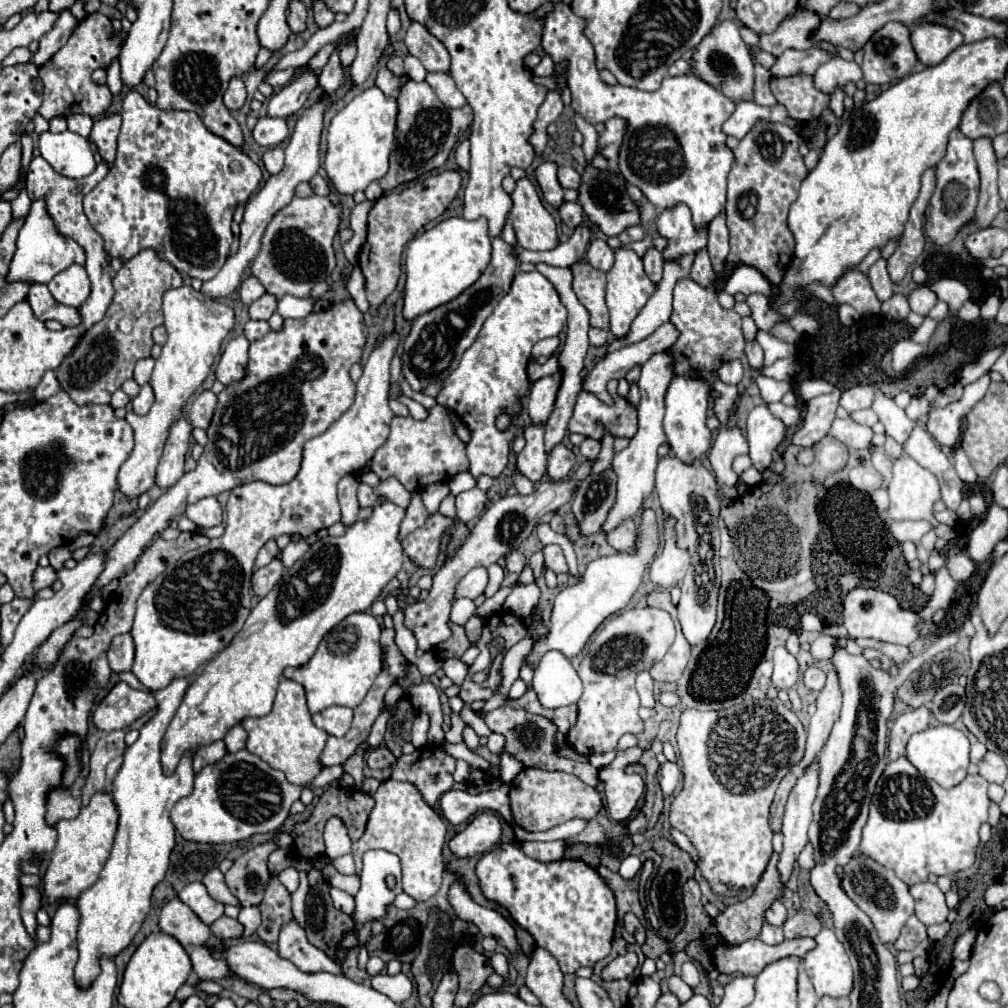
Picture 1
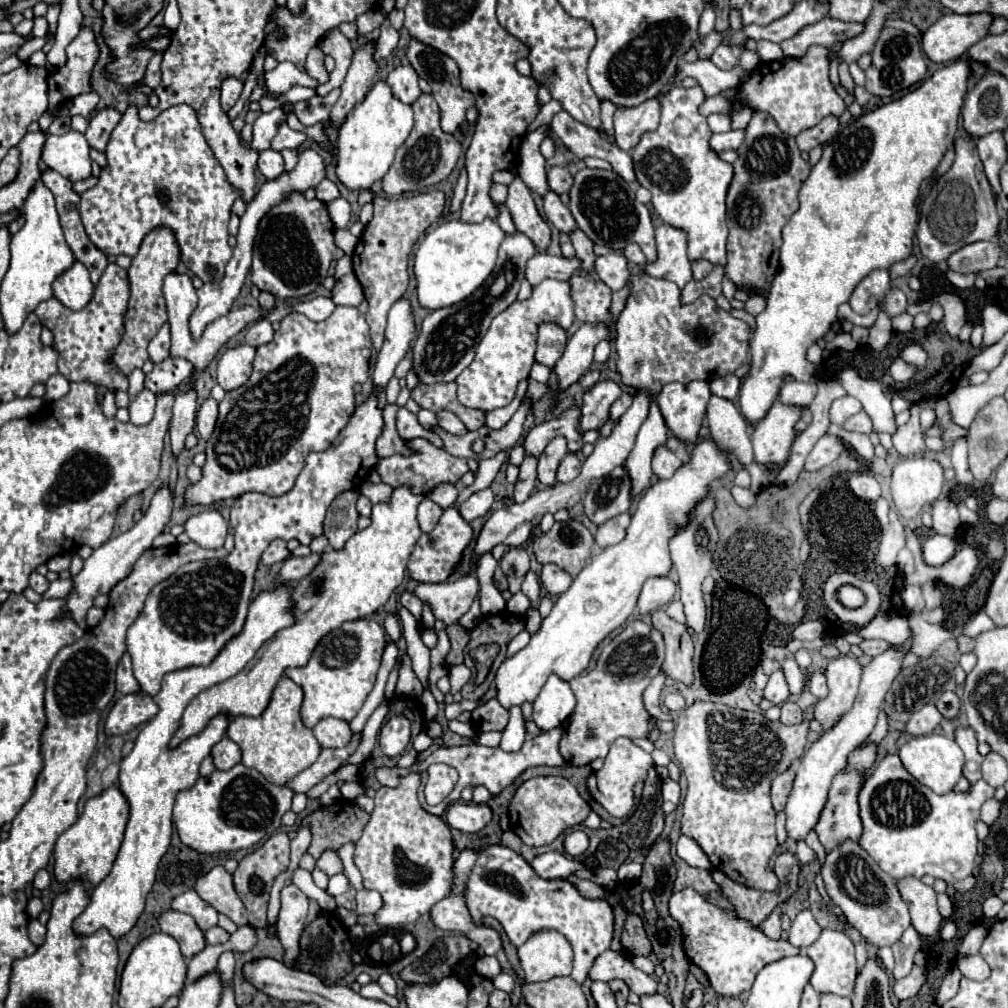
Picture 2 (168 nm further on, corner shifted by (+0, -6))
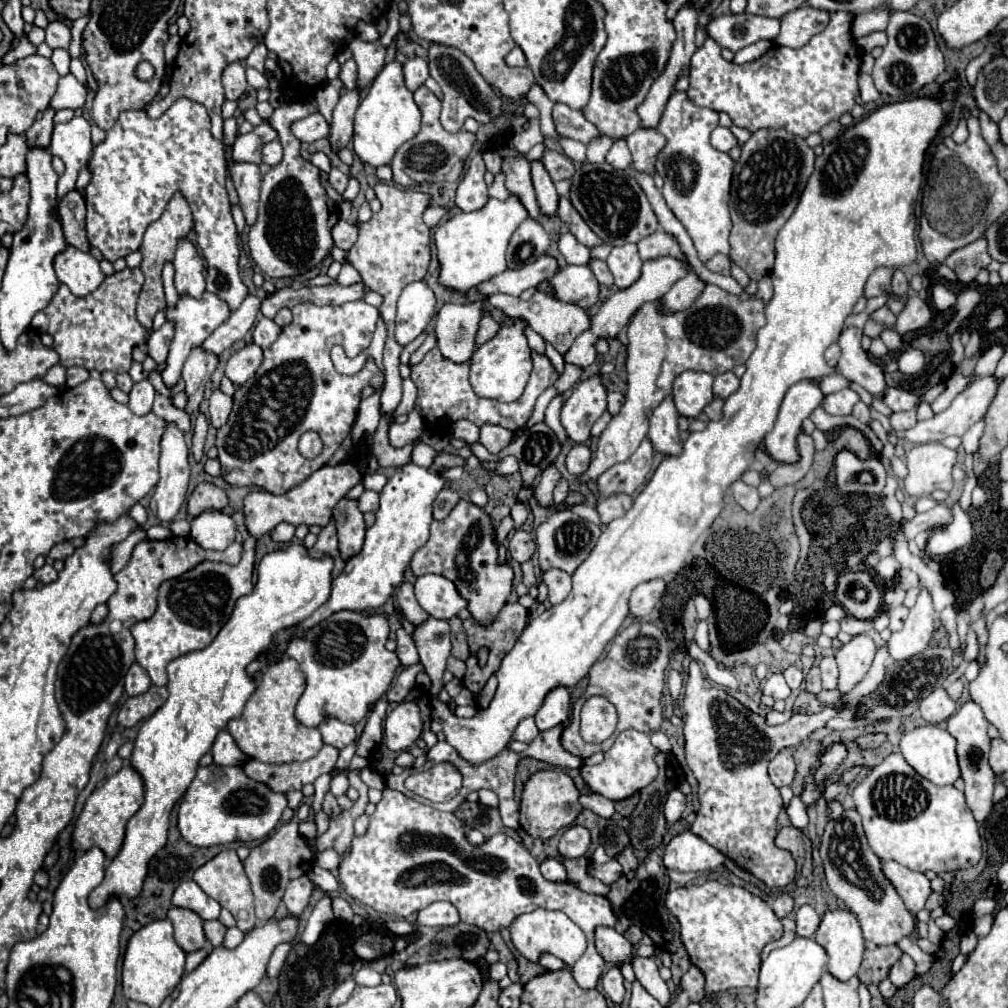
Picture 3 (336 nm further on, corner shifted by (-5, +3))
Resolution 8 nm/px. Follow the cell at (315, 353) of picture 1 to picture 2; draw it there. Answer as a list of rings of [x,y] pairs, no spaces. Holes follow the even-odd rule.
[[[336,306],[332,316],[322,322],[312,322],[298,312],[284,316],[280,330],[274,332],[272,342],[256,348],[254,372],[248,382],[236,390],[230,390],[220,402],[216,428],[206,442],[206,464],[202,466],[202,480],[186,488],[184,504],[210,506],[220,500],[238,498],[244,492],[282,496],[292,490],[296,476],[304,468],[306,454],[312,450],[326,450],[354,412],[354,384],[364,384],[370,378],[370,346],[372,342],[368,324],[354,306]],[[232,408],[238,410],[236,420],[232,420]]]

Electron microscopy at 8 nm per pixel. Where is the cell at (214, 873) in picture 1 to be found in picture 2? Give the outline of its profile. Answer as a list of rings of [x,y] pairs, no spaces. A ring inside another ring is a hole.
[[[214,866],[208,874],[198,878],[196,892],[200,894],[202,900],[206,900],[218,912],[226,914],[236,926],[248,924],[246,908],[232,884],[232,874],[228,874],[224,866]]]

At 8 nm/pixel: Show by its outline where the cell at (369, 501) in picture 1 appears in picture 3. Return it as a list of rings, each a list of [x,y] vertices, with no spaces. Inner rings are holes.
[[[365,491],[365,493],[359,497],[357,505],[359,505],[361,513],[367,513],[367,511],[377,513],[377,509],[379,509],[379,493],[375,493],[375,491]]]

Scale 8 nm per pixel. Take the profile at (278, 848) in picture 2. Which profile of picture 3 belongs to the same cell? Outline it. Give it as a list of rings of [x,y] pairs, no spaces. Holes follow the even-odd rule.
[[[295,821],[283,823],[281,827],[277,827],[277,831],[269,839],[265,839],[259,847],[251,849],[249,857],[243,861],[243,867],[245,867],[245,873],[253,887],[255,913],[261,923],[275,915],[275,911],[283,899],[287,883],[295,877],[305,875],[311,869],[311,865],[313,865],[311,859],[313,859],[313,851],[309,847],[307,839],[303,839],[299,835],[299,827]]]

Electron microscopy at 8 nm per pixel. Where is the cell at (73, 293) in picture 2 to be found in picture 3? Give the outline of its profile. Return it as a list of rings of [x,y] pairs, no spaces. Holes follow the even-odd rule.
[[[71,245],[55,257],[55,273],[59,281],[65,283],[77,297],[89,295],[105,279],[99,269],[99,261]]]

